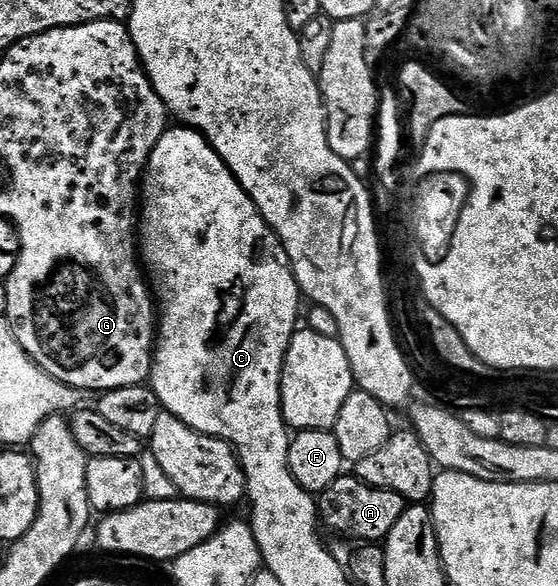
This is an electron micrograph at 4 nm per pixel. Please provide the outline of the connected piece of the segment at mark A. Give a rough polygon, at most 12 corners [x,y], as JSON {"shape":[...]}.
{"shape":[[359,477],[317,498],[323,526],[354,543],[382,543],[408,503]]}

